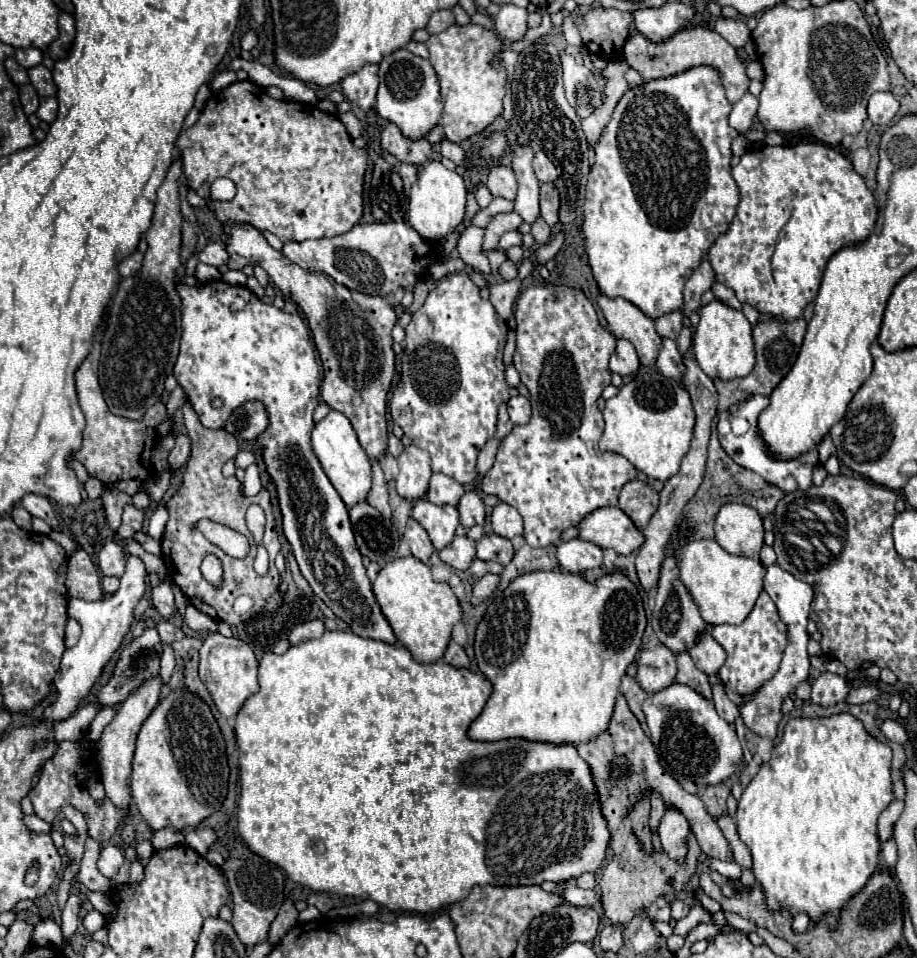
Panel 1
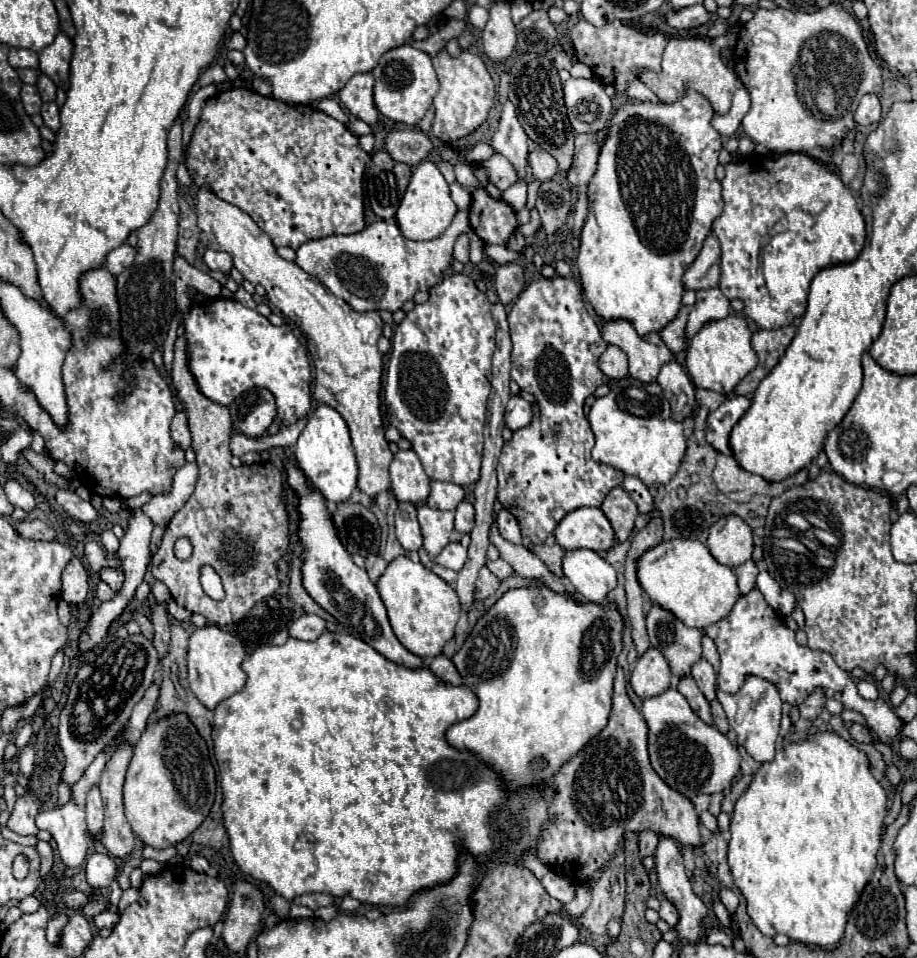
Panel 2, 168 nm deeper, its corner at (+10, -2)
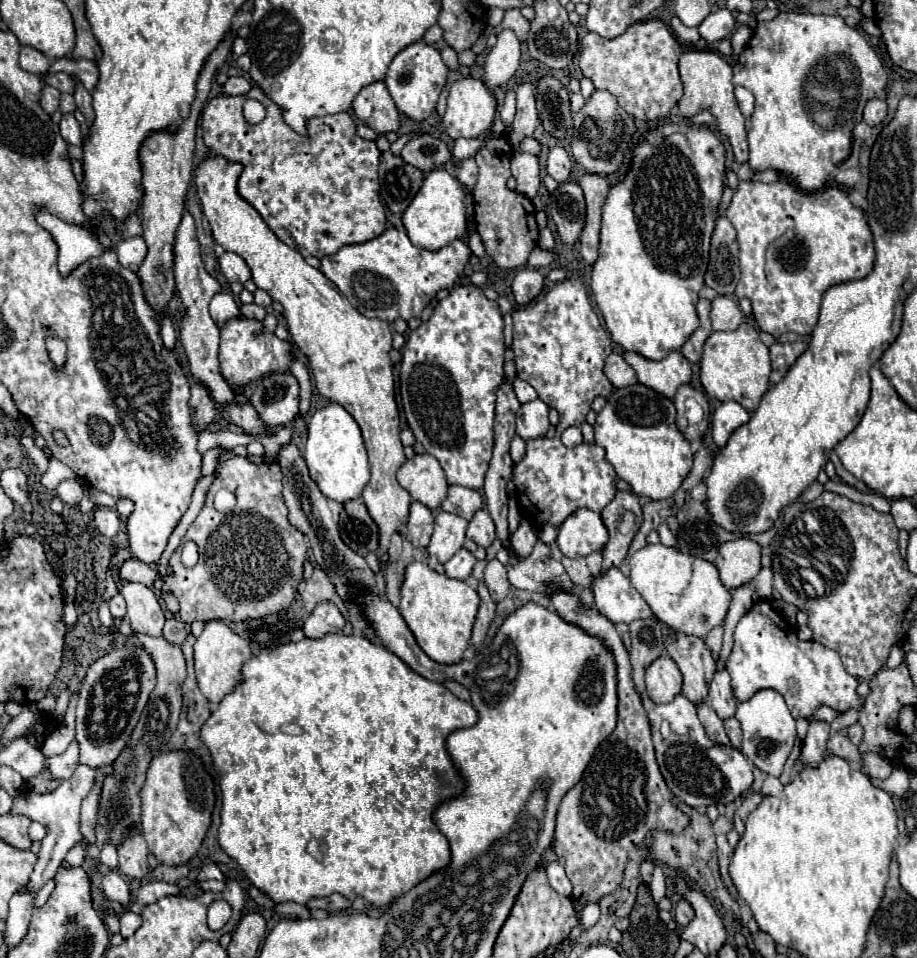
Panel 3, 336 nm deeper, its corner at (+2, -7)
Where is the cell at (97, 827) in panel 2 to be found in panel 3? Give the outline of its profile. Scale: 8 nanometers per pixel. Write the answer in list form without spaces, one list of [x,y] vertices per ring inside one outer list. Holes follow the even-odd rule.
[[[105,843],[101,847],[101,863],[109,869],[117,869],[117,849],[113,847],[113,843]]]

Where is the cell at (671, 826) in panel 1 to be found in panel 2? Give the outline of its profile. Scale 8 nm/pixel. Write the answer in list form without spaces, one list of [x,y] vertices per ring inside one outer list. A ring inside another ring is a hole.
[[[663,838],[659,842],[657,852],[655,852],[655,870],[657,870],[659,888],[661,888],[663,896],[667,900],[671,900],[679,910],[679,922],[673,928],[675,938],[681,938],[681,940],[687,940],[687,942],[697,942],[703,936],[703,922],[705,922],[705,916],[707,916],[707,906],[693,892],[691,882],[689,882],[689,878],[685,874],[685,868],[683,868],[683,856],[681,856],[679,848],[675,846],[675,842],[671,838]]]

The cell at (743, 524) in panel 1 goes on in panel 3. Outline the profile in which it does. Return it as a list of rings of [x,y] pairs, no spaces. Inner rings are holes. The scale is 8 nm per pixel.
[[[747,537],[727,541],[719,547],[715,565],[723,585],[727,589],[737,589],[743,583],[749,583],[761,569],[761,547]]]

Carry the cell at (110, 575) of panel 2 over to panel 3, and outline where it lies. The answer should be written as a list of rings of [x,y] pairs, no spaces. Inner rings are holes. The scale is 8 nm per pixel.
[[[123,583],[119,591],[127,601],[127,617],[131,627],[139,633],[161,637],[165,615],[155,593],[141,583]]]

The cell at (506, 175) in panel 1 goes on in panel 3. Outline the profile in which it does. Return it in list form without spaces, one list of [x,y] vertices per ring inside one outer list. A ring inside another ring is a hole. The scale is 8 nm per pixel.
[[[515,153],[511,159],[511,175],[517,181],[517,193],[525,195],[525,197],[535,197],[539,187],[541,187],[541,179],[539,179],[539,159],[535,155],[529,153]]]

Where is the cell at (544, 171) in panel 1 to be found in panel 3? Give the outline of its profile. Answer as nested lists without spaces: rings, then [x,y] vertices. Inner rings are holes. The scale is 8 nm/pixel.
[[[553,147],[547,155],[547,173],[557,181],[557,183],[563,183],[569,179],[571,175],[571,159],[567,155],[567,151],[563,147]]]

